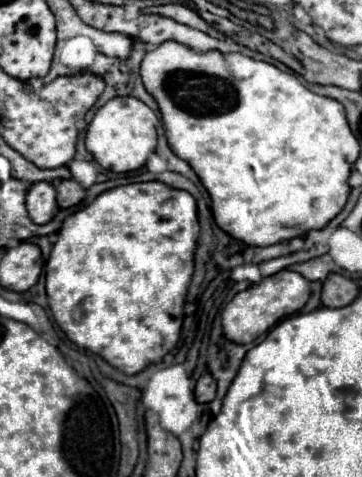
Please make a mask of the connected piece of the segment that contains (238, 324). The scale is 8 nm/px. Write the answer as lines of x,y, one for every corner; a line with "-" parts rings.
281,270
273,276
263,278
259,284
249,286
247,290
239,292
223,310
223,334
227,340
235,344
249,344
257,336
265,334
269,328
273,328
281,318
295,314
305,306
309,300
309,282
291,270

